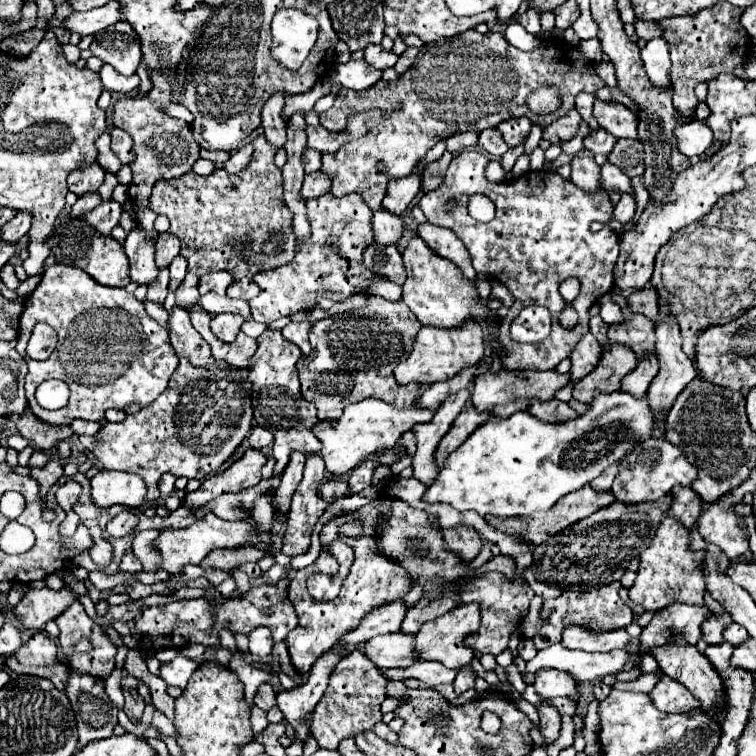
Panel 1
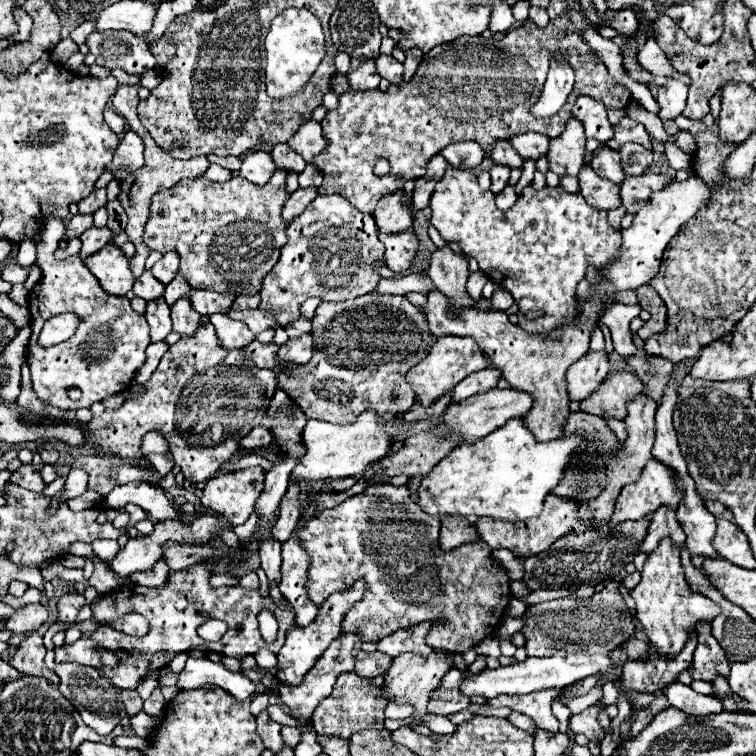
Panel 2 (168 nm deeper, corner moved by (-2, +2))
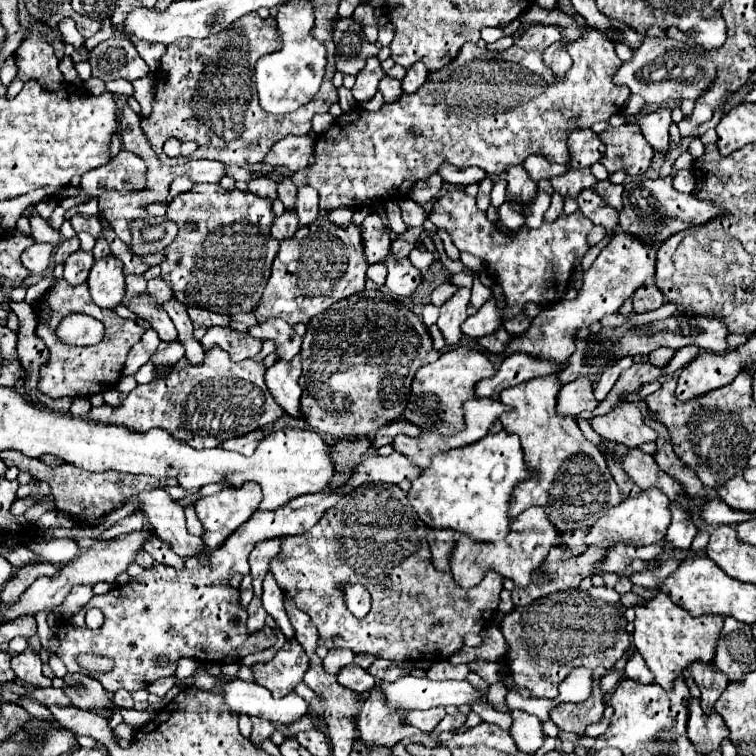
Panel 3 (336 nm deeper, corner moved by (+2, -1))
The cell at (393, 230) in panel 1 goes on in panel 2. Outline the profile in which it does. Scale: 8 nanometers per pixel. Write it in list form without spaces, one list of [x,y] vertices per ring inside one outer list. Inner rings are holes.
[[[407,230],[407,232],[397,232],[397,234],[379,234],[379,240],[385,246],[385,260],[387,260],[387,268],[391,268],[393,272],[403,272],[409,268],[411,260],[415,258],[417,252],[417,236]]]

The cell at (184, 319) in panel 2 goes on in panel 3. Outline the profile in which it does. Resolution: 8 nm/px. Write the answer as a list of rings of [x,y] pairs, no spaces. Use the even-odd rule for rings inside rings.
[[[179,341],[173,343],[159,343],[157,351],[151,355],[151,363],[155,367],[155,373],[163,377],[179,359],[183,357],[183,345]]]

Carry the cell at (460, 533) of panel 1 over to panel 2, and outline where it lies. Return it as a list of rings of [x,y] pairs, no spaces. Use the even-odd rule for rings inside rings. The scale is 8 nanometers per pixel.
[[[441,516],[441,534],[439,534],[441,548],[447,552],[467,542],[479,542],[475,524],[471,524],[463,516]]]

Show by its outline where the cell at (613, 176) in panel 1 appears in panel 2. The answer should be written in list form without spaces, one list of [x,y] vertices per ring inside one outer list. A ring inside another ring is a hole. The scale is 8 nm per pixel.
[[[643,174],[643,176],[625,176],[621,184],[621,200],[627,212],[635,214],[647,202],[649,194],[665,188],[671,182],[665,174]]]

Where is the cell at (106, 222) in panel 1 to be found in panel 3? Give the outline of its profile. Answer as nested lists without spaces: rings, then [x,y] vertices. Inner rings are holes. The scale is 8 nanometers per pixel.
[[[79,249],[77,253],[73,253],[73,255],[65,261],[63,279],[67,279],[67,283],[71,283],[73,287],[75,287],[75,285],[83,285],[83,283],[87,281],[87,275],[89,275],[93,263],[95,263],[93,253]]]

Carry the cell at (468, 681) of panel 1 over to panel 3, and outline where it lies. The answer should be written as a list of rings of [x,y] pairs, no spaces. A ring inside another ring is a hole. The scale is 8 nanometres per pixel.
[[[435,707],[435,709],[427,709],[427,711],[411,711],[405,715],[403,723],[413,725],[417,729],[421,729],[423,733],[429,733],[437,727],[437,723],[445,717],[445,709],[443,707]]]

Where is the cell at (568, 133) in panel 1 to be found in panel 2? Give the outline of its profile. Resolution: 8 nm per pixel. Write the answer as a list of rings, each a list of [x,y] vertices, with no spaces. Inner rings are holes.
[[[571,118],[565,124],[565,130],[561,136],[551,138],[549,144],[549,168],[557,176],[577,176],[579,168],[583,166],[583,154],[585,154],[585,132],[583,124],[579,120]]]

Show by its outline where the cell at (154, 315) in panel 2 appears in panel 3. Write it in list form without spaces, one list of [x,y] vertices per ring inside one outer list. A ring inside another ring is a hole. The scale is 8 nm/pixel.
[[[147,329],[145,335],[141,337],[139,343],[133,345],[133,349],[127,355],[127,363],[123,365],[123,375],[135,375],[147,361],[149,357],[155,353],[159,345],[159,337],[155,335],[153,329]]]

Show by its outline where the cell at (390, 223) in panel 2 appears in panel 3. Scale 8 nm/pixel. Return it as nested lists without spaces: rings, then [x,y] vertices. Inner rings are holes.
[[[371,213],[361,225],[359,231],[363,231],[363,251],[367,253],[367,263],[379,263],[389,255],[391,239],[381,223],[381,217]]]

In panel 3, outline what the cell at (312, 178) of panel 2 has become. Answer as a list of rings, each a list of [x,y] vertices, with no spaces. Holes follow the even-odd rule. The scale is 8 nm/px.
[[[305,185],[297,193],[297,203],[295,203],[295,213],[299,215],[299,225],[313,223],[319,217],[319,195],[313,187]]]

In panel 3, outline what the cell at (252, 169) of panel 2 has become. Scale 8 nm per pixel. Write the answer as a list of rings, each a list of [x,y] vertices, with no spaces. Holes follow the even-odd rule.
[[[259,177],[259,179],[253,179],[249,183],[249,191],[259,195],[259,197],[269,197],[269,199],[277,199],[277,183],[273,183],[271,179],[267,177]]]

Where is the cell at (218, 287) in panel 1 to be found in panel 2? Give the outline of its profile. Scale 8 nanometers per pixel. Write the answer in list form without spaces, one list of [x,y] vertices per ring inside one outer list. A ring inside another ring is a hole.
[[[193,290],[191,294],[191,302],[193,308],[201,314],[201,316],[211,316],[215,312],[227,312],[231,308],[235,298],[231,298],[231,294],[221,294],[221,292],[211,292],[211,290]]]

